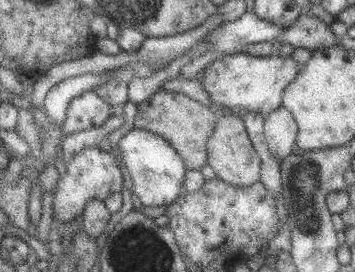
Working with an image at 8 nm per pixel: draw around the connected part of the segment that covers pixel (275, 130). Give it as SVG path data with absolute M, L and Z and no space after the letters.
M280 106L264 117L264 134L269 149L280 159L295 153L298 125L293 115Z

